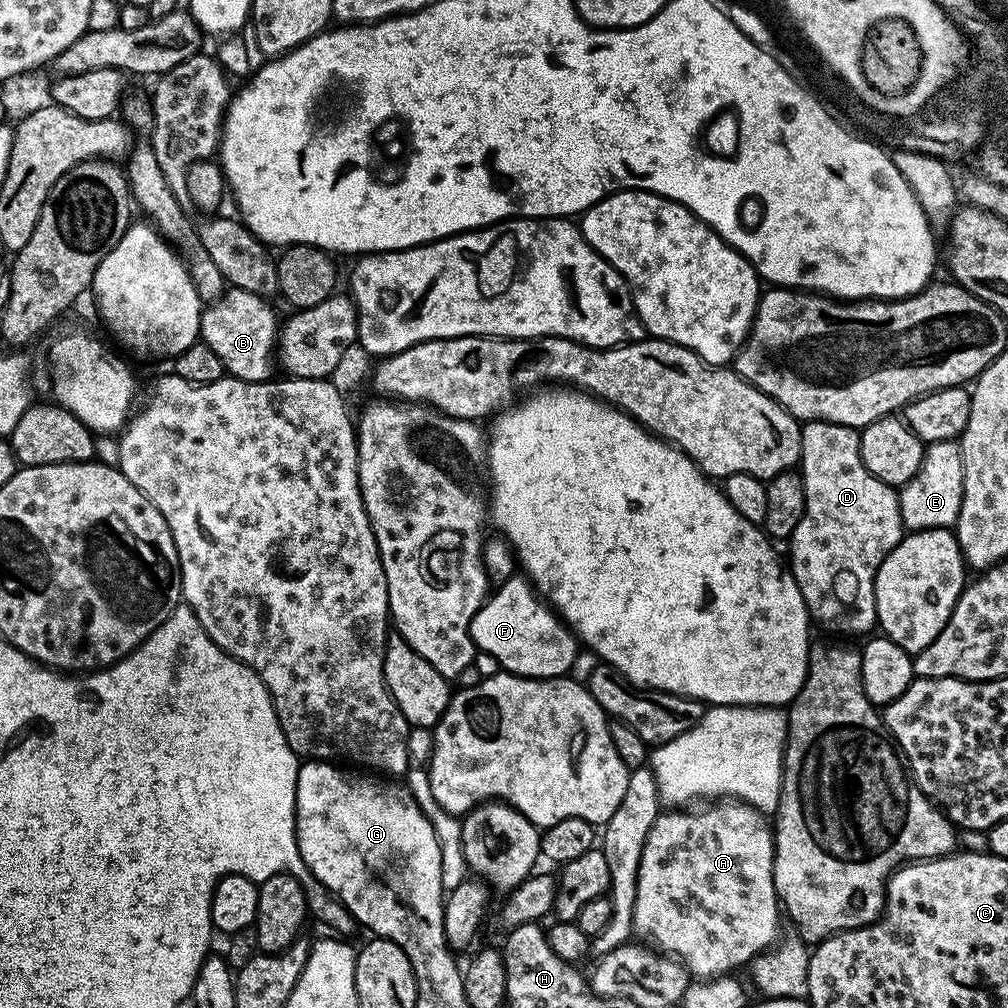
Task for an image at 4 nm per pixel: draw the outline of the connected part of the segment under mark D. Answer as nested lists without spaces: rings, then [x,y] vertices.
[[[810,420],[800,428],[798,471],[804,477],[806,510],[802,514],[802,522],[798,522],[786,544],[787,563],[794,582],[806,602],[809,617],[815,623],[817,620],[828,632],[867,637],[877,627],[878,566],[882,566],[886,554],[890,554],[890,550],[894,550],[894,546],[898,546],[898,542],[906,535],[899,491],[893,485],[874,478],[874,474],[866,470],[860,453],[860,432],[857,429],[825,420]]]

